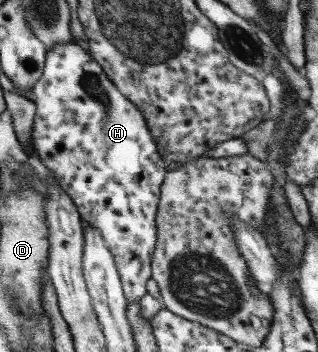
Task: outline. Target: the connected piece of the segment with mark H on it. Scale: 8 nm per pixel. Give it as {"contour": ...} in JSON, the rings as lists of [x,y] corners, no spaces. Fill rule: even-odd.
{"contour":[[[66,42],[66,44],[56,44],[54,48],[50,48],[50,52],[45,55],[45,67],[43,68],[43,74],[40,79],[36,80],[36,84],[33,87],[34,103],[36,104],[36,113],[32,130],[32,141],[36,155],[40,158],[40,161],[50,170],[54,172],[54,177],[58,180],[58,184],[66,190],[66,193],[72,198],[75,207],[78,208],[78,213],[81,215],[81,219],[86,220],[90,224],[94,224],[106,246],[112,252],[115,259],[115,264],[120,274],[121,284],[123,287],[124,295],[127,302],[138,302],[148,293],[146,290],[146,283],[148,279],[152,277],[152,255],[154,253],[154,247],[156,247],[156,213],[158,213],[158,203],[160,199],[160,186],[168,167],[165,160],[162,159],[154,138],[150,135],[150,129],[146,125],[144,114],[134,105],[122,92],[114,85],[114,82],[108,78],[104,69],[90,56],[90,52],[87,51],[82,45],[76,44],[76,42]],[[66,111],[72,111],[72,121],[66,121]]]}

